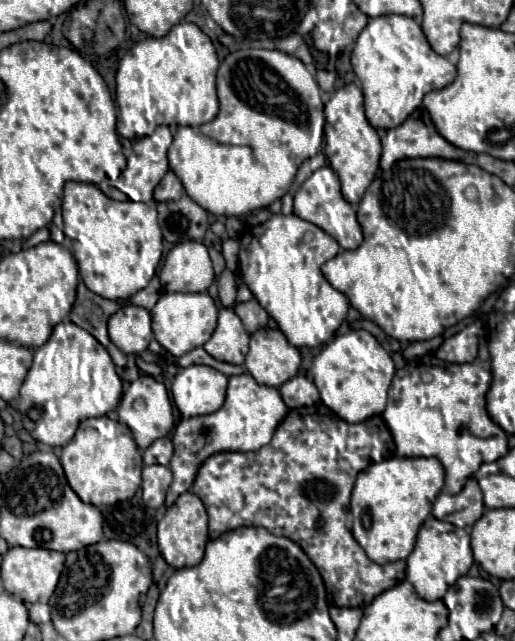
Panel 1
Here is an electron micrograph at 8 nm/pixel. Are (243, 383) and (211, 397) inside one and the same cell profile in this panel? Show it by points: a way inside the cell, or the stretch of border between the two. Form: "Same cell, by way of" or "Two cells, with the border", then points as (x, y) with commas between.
Two cells, with the border (179, 418), (187, 419), (193, 416), (212, 414), (221, 408), (225, 403), (228, 377)

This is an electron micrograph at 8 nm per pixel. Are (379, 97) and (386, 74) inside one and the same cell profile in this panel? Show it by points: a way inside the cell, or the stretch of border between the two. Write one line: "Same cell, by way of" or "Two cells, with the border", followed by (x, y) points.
Same cell, by way of (383, 87)

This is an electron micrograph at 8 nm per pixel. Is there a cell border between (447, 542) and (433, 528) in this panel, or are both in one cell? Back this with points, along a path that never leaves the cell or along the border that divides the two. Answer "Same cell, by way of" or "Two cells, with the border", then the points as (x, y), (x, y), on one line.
Same cell, by way of (442, 545)

